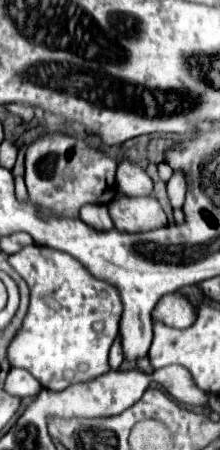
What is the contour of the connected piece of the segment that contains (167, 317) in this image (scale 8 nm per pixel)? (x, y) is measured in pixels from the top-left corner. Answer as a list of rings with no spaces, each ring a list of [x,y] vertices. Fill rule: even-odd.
[[[172,294],[172,302],[160,302],[158,308],[152,314],[154,322],[164,322],[168,326],[186,328],[186,324],[192,324],[196,320],[192,304],[182,298],[180,294]]]

